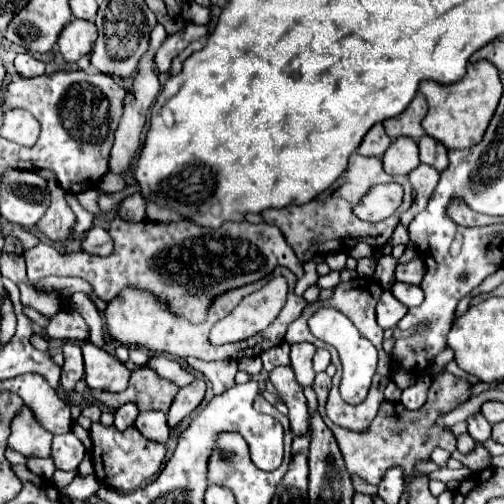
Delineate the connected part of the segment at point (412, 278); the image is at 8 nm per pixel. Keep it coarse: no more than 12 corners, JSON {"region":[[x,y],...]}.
{"region":[[421,256],[407,264],[398,264],[395,278],[399,282],[421,284],[425,264]]}

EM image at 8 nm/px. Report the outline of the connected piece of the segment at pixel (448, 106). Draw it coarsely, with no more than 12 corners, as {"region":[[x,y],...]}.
{"region":[[487,60],[459,82],[425,80],[425,134],[449,150],[483,138],[503,94]]}

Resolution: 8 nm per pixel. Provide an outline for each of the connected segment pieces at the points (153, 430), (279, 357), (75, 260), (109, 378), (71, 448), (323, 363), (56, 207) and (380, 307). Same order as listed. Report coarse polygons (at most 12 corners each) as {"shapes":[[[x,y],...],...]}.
{"shapes":[[[141,412],[135,428],[151,442],[169,438],[167,414]],[[283,342],[263,352],[263,368],[289,366],[289,344]],[[115,216],[107,258],[23,250],[29,280],[125,286],[203,322],[217,294],[303,264],[279,228]],[[85,344],[89,388],[121,392],[131,370],[111,352]],[[71,432],[53,438],[51,458],[61,470],[77,470],[81,440]],[[319,348],[313,366],[323,372],[331,364],[331,356],[325,348]],[[49,182],[51,204],[35,228],[51,242],[73,234],[75,214],[65,190]],[[391,292],[377,304],[377,322],[383,330],[395,328],[407,314]]]}

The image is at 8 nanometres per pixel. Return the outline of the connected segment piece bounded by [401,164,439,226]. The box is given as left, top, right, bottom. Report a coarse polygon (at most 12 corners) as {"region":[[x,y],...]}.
{"region":[[419,164],[409,174],[413,186],[413,204],[401,216],[409,222],[427,206],[439,172]]}

